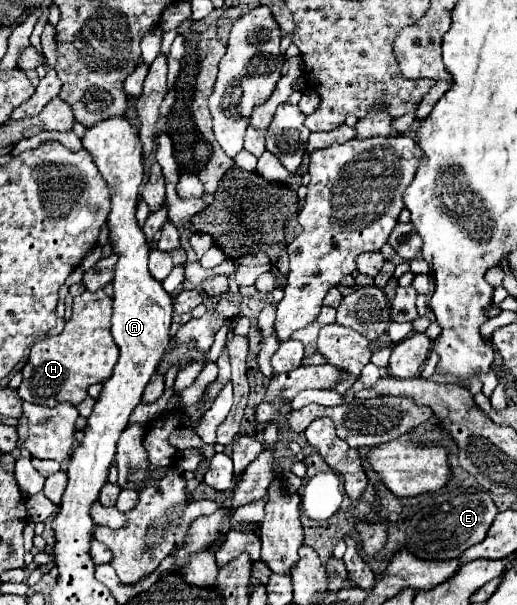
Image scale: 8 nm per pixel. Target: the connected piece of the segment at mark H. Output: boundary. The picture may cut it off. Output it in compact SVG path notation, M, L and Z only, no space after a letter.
M97 290L95 294L83 292L73 300L73 316L65 322L59 336L45 336L33 344L27 364L23 366L23 382L19 394L23 400L43 406L57 406L59 402L79 404L87 398L87 388L105 382L113 374L119 358L119 348L111 336L111 298Z

